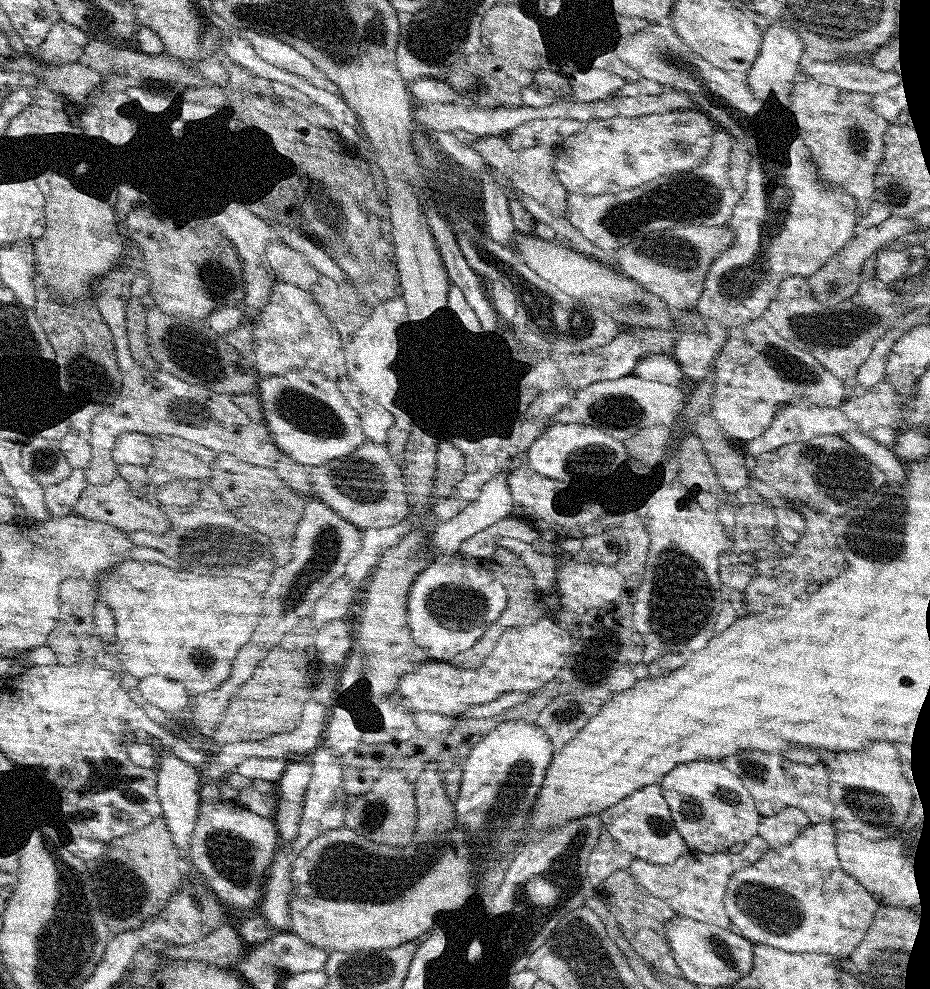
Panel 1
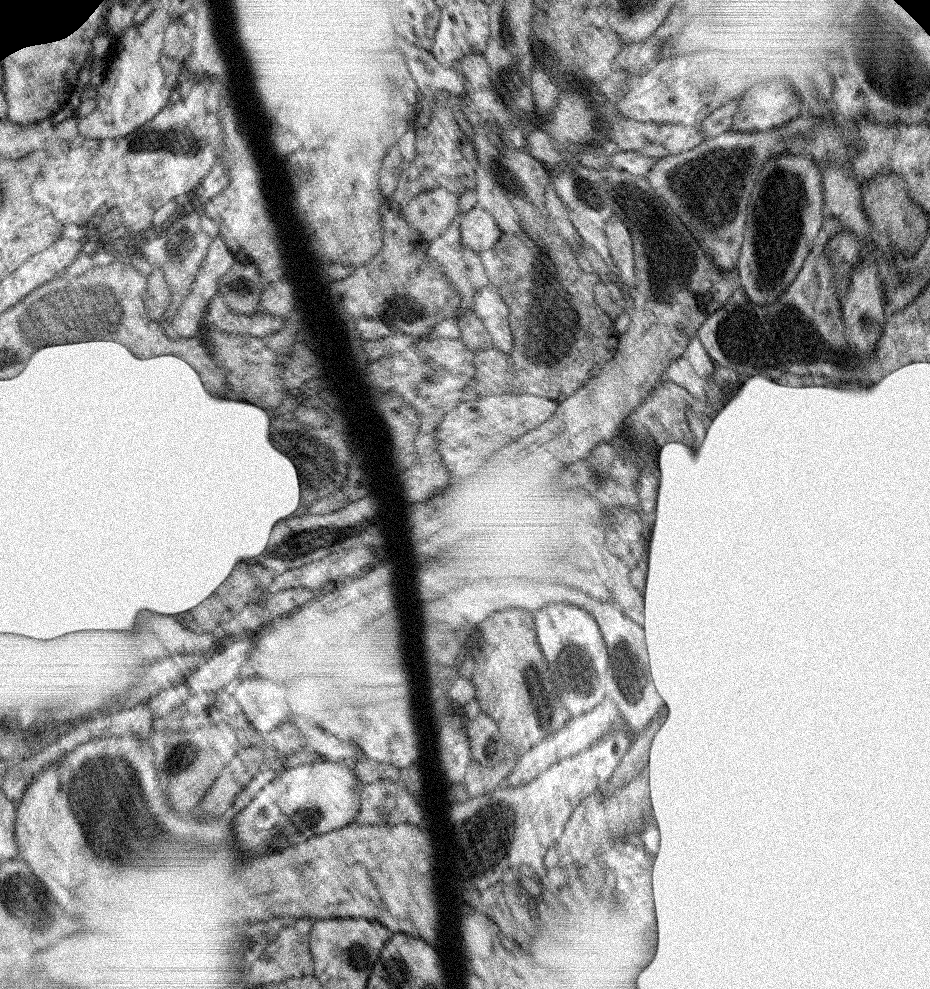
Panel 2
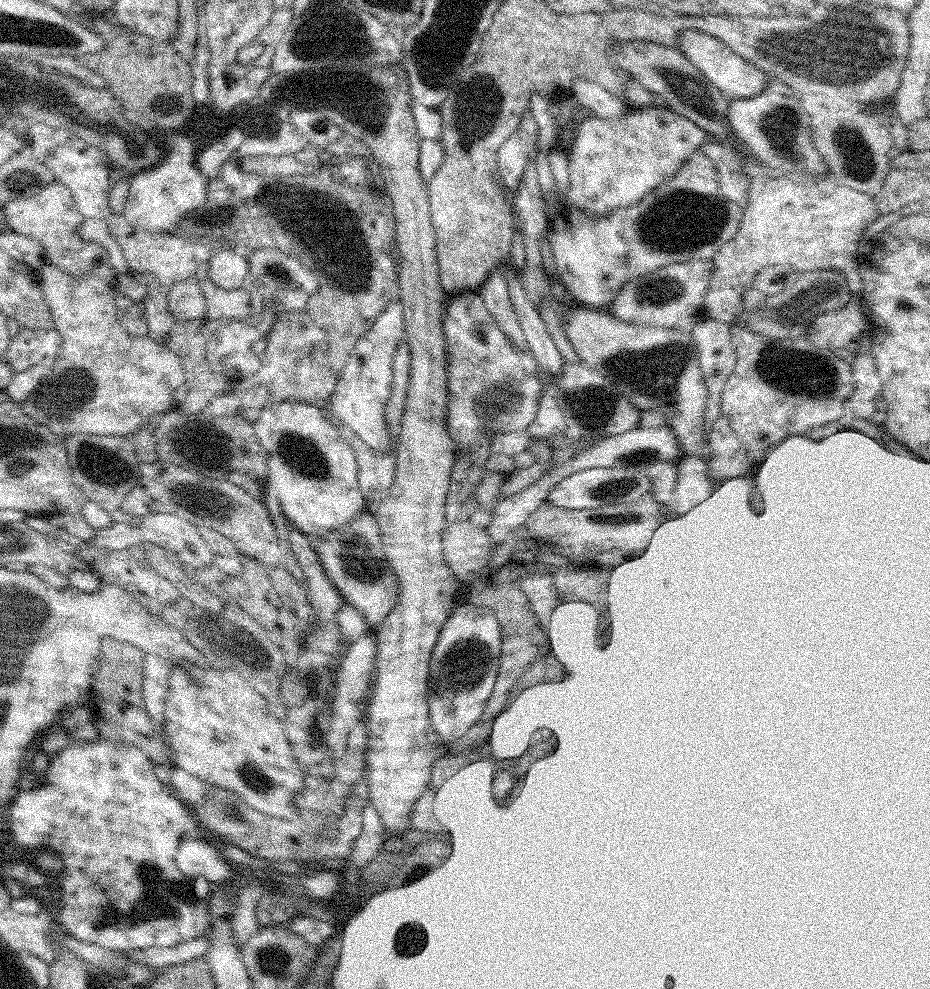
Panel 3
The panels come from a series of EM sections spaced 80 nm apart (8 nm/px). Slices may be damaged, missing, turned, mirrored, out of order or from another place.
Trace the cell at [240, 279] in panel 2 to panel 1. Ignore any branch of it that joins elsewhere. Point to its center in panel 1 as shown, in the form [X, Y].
[45, 462]

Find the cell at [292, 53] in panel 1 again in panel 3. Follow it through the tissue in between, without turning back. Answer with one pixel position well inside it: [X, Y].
[317, 129]

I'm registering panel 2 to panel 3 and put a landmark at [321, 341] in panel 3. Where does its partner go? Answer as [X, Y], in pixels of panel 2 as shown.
[466, 374]

